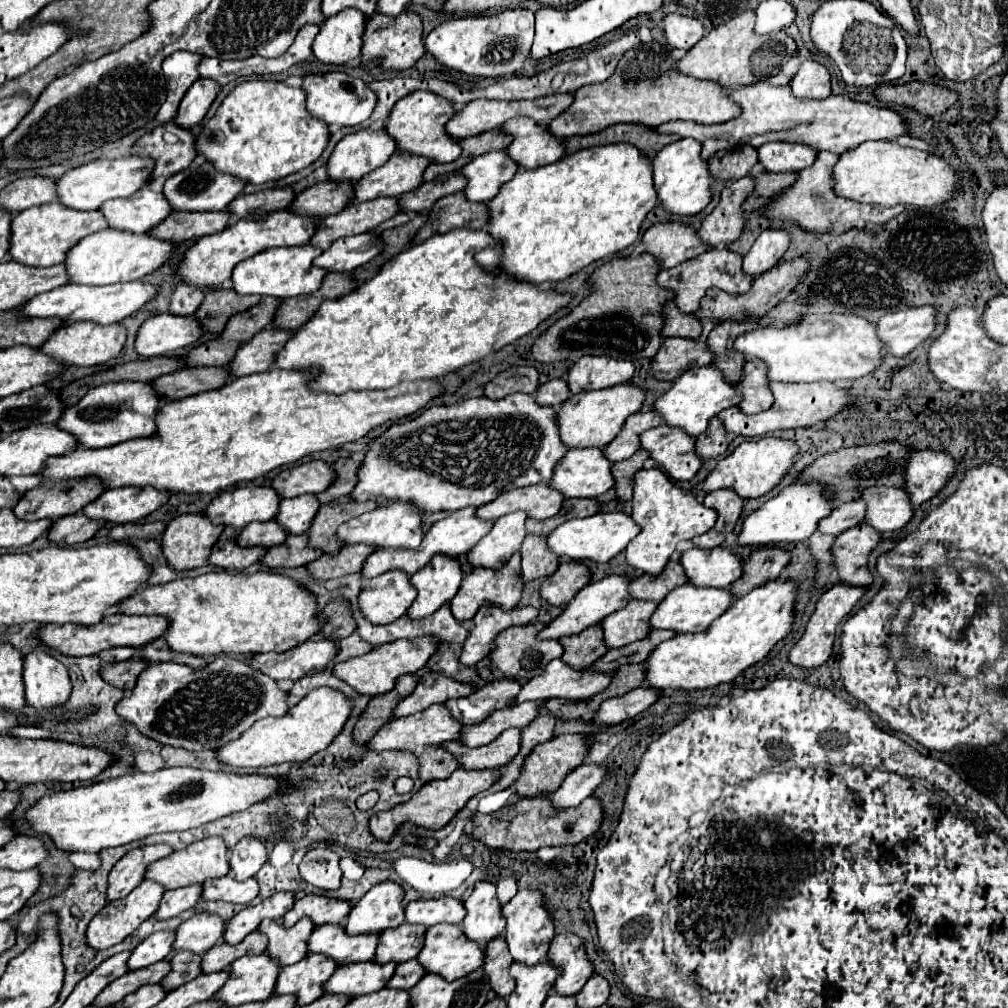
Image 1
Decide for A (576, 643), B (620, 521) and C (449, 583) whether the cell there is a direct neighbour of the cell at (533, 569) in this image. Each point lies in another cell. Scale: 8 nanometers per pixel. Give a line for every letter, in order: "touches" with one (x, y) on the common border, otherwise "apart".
A: apart
B: touches (551, 550)
C: apart

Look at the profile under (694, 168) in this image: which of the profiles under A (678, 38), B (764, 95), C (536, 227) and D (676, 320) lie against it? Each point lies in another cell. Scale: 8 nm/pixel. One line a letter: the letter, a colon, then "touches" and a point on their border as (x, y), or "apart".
A: apart
B: touches (700, 146)
C: touches (653, 182)
D: apart

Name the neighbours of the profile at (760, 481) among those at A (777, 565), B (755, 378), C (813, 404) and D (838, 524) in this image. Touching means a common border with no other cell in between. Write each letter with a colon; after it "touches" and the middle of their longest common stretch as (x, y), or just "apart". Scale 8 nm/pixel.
A: apart
B: apart
C: touches (757, 437)
D: apart

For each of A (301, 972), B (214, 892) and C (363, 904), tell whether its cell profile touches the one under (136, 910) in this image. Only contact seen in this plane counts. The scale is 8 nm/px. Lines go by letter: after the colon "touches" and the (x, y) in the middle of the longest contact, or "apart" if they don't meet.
A: apart
B: apart
C: apart

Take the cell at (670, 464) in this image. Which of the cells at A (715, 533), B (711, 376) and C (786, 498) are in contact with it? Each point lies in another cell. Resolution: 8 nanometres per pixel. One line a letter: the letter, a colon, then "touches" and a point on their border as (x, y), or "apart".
A: apart
B: touches (679, 429)
C: apart

